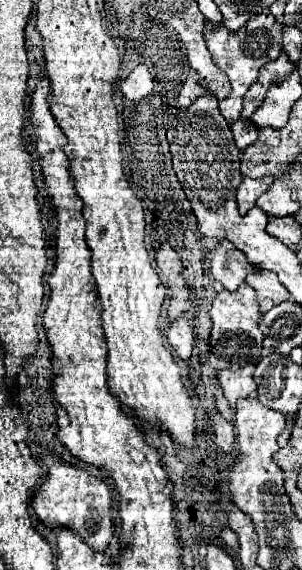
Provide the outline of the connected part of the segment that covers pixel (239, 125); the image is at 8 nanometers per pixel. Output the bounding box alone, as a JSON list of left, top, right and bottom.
[232,118,258,150]

